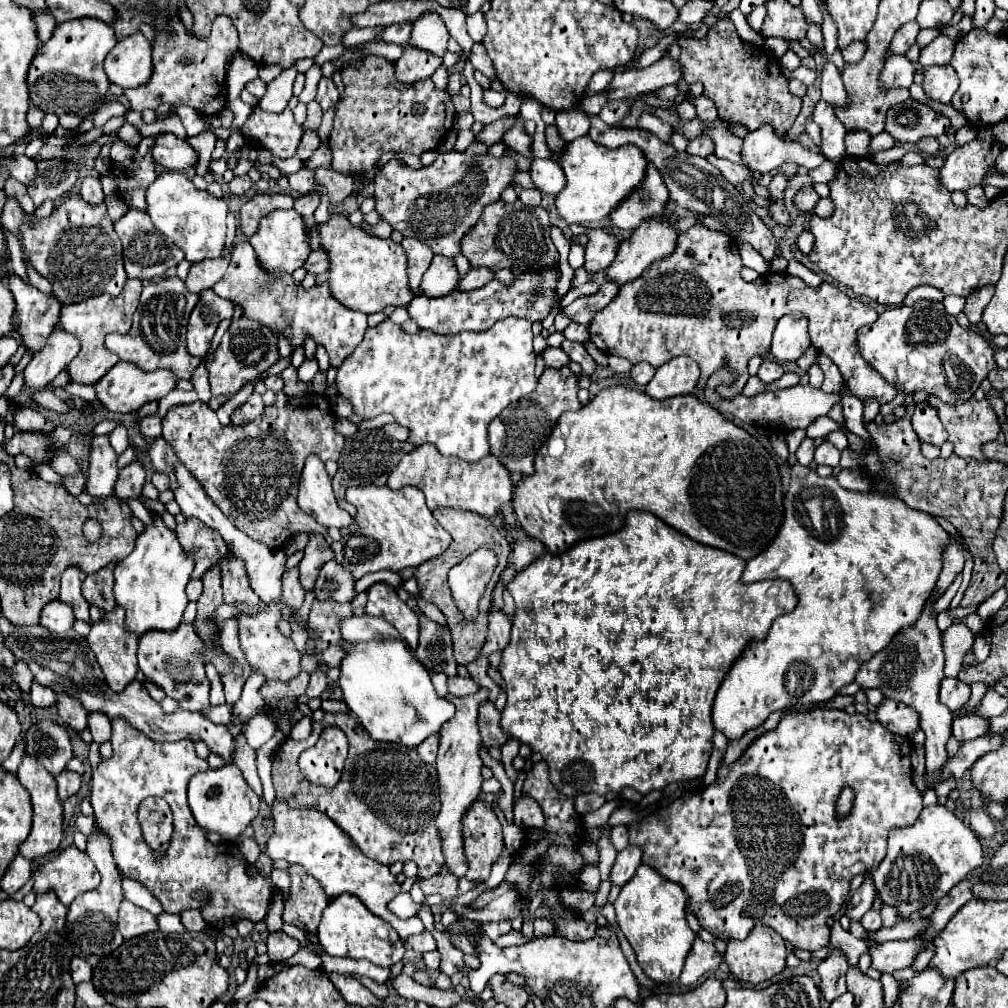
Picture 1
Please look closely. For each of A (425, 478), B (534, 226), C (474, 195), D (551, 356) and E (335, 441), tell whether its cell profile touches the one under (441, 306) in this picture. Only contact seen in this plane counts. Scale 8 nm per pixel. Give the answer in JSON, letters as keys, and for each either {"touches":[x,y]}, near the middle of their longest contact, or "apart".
{"A":"apart","B":{"touches":[536,270]},"C":"apart","D":"apart","E":"apart"}

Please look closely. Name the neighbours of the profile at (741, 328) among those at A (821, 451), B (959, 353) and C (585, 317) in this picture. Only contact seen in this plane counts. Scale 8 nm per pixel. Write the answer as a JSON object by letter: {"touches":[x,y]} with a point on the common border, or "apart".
{"A":"apart","B":{"touches":[867,361]},"C":{"touches":[605,305]}}

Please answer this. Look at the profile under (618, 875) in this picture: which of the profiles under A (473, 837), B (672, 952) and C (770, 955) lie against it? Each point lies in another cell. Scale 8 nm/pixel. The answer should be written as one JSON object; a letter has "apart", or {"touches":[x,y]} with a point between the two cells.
{"A":"apart","B":{"touches":[632,876]},"C":"apart"}

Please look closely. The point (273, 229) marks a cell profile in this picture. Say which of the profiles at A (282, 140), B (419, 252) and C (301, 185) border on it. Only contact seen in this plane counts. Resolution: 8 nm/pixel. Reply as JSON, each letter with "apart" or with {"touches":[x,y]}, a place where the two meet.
{"A":"apart","B":"apart","C":"apart"}

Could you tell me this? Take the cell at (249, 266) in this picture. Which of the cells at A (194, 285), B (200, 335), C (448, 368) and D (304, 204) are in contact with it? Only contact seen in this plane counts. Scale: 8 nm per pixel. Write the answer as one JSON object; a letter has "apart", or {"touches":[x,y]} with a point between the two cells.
{"A":{"touches":[225,271]},"B":{"touches":[222,297]},"C":{"touches":[354,348]},"D":"apart"}

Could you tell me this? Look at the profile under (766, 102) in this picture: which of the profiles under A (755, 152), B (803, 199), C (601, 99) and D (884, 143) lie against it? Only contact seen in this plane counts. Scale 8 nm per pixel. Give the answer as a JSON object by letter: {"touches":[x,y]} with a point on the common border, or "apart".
{"A":{"touches":[772,125]},"B":"apart","C":{"touches":[681,68]},"D":"apart"}

